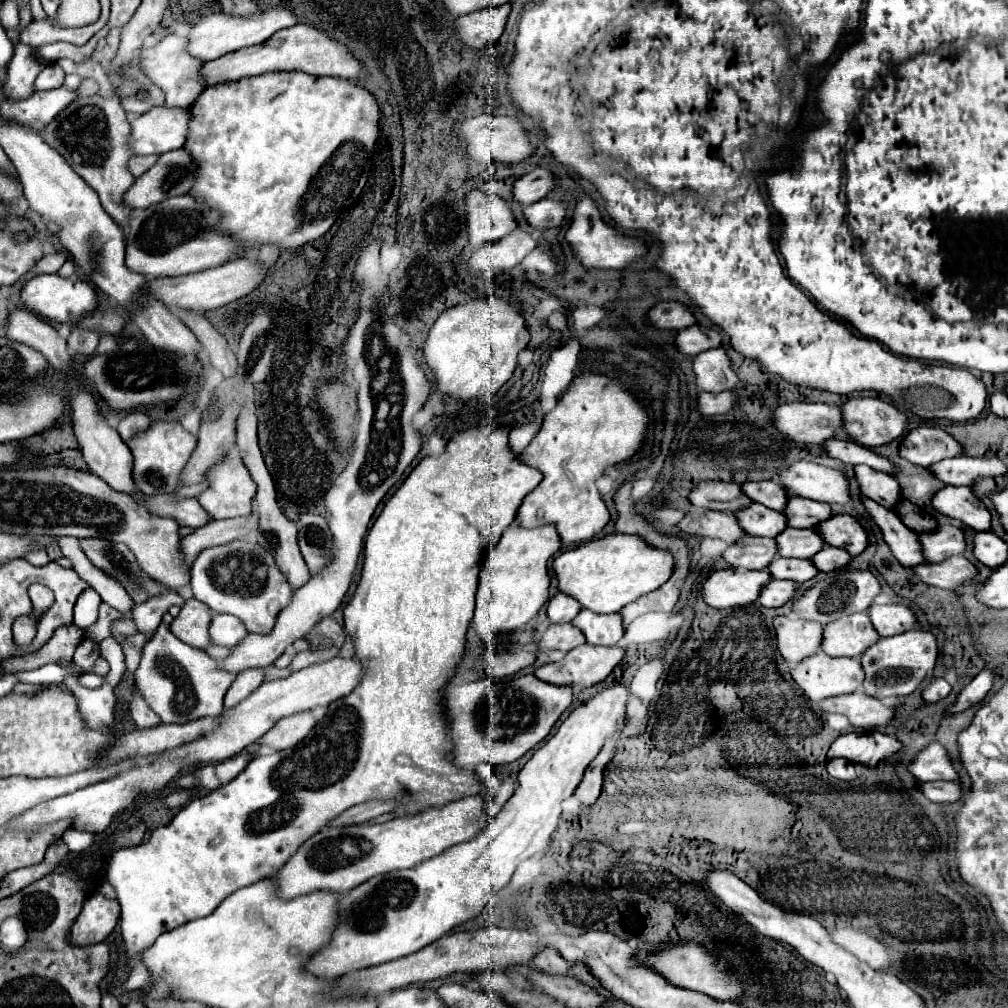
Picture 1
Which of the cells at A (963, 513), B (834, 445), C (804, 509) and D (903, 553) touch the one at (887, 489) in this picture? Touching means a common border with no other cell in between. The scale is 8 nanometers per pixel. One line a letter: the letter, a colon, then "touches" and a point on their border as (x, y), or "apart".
A: apart
B: touches (875, 469)
C: apart
D: touches (880, 503)

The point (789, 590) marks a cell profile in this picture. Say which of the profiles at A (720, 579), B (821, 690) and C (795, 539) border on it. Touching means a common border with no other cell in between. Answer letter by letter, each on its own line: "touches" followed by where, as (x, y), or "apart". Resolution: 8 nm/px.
A: touches (761, 590)
B: apart
C: apart

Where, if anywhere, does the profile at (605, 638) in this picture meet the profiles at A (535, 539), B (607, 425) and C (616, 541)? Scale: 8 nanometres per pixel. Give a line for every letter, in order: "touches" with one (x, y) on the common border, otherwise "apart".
A: apart
B: apart
C: touches (601, 613)

